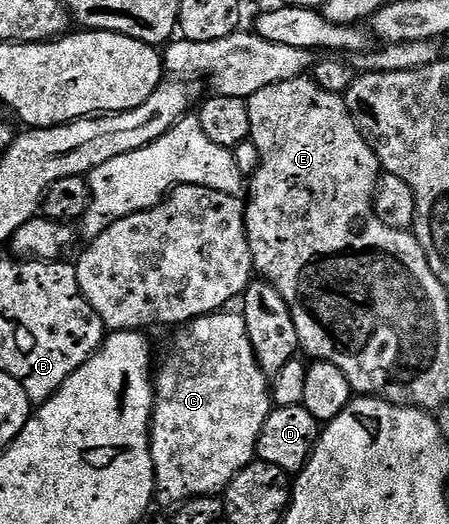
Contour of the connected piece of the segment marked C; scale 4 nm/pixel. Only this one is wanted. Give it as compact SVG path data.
M221 310L212 312L208 316L199 316L197 320L190 320L175 329L172 341L164 352L164 365L157 367L154 372L154 403L152 406L152 426L148 438L148 445L152 451L154 474L156 475L156 491L158 500L171 506L189 500L191 496L211 496L219 493L237 476L248 464L256 460L256 443L258 434L262 434L262 426L274 407L270 391L269 377L258 366L254 348L250 346L250 334L246 334L246 322L239 311Z

